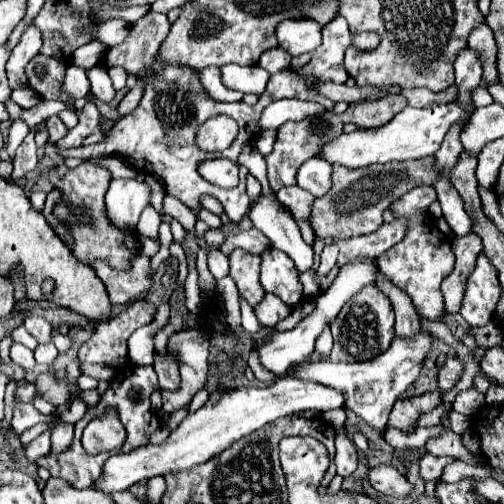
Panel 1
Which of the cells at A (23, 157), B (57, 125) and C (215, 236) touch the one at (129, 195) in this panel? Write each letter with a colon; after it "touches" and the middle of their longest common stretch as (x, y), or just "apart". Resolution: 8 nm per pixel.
A: apart
B: apart
C: apart

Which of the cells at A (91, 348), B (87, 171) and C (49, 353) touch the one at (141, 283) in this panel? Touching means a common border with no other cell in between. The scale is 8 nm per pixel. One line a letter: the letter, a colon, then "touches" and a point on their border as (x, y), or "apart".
A: touches (135, 302)
B: touches (113, 266)
C: apart

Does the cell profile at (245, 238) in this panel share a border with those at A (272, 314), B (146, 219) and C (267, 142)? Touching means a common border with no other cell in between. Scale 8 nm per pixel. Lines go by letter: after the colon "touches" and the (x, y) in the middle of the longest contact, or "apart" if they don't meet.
A: apart
B: apart
C: apart

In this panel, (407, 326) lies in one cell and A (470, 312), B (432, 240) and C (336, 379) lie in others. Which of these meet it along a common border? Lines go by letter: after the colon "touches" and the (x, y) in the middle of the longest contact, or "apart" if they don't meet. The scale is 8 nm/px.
A: apart
B: touches (401, 290)
C: touches (408, 336)

